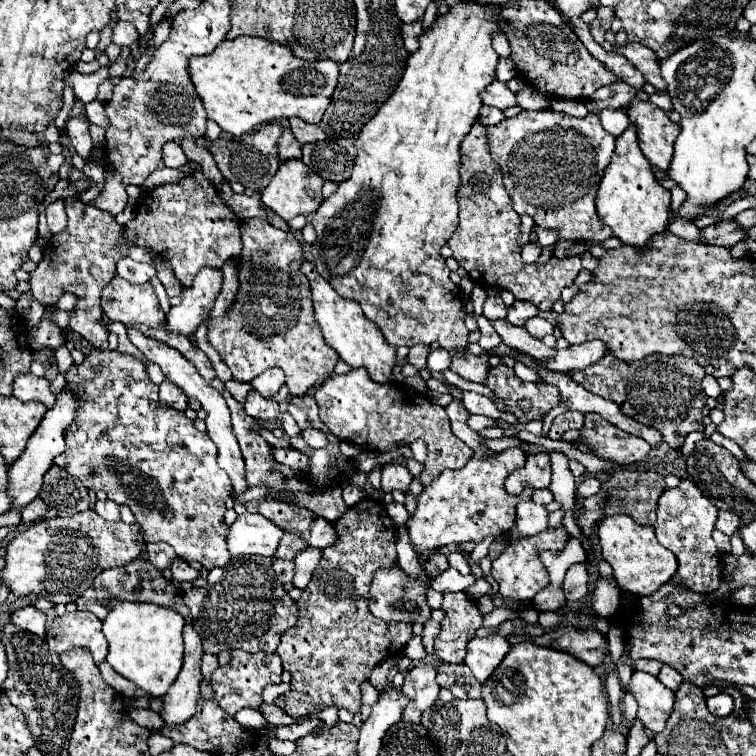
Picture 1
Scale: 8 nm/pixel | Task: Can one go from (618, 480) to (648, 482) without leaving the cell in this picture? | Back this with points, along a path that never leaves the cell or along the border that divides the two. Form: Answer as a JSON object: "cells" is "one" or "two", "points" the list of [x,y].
{"cells":"one","points":[[630,487]]}

